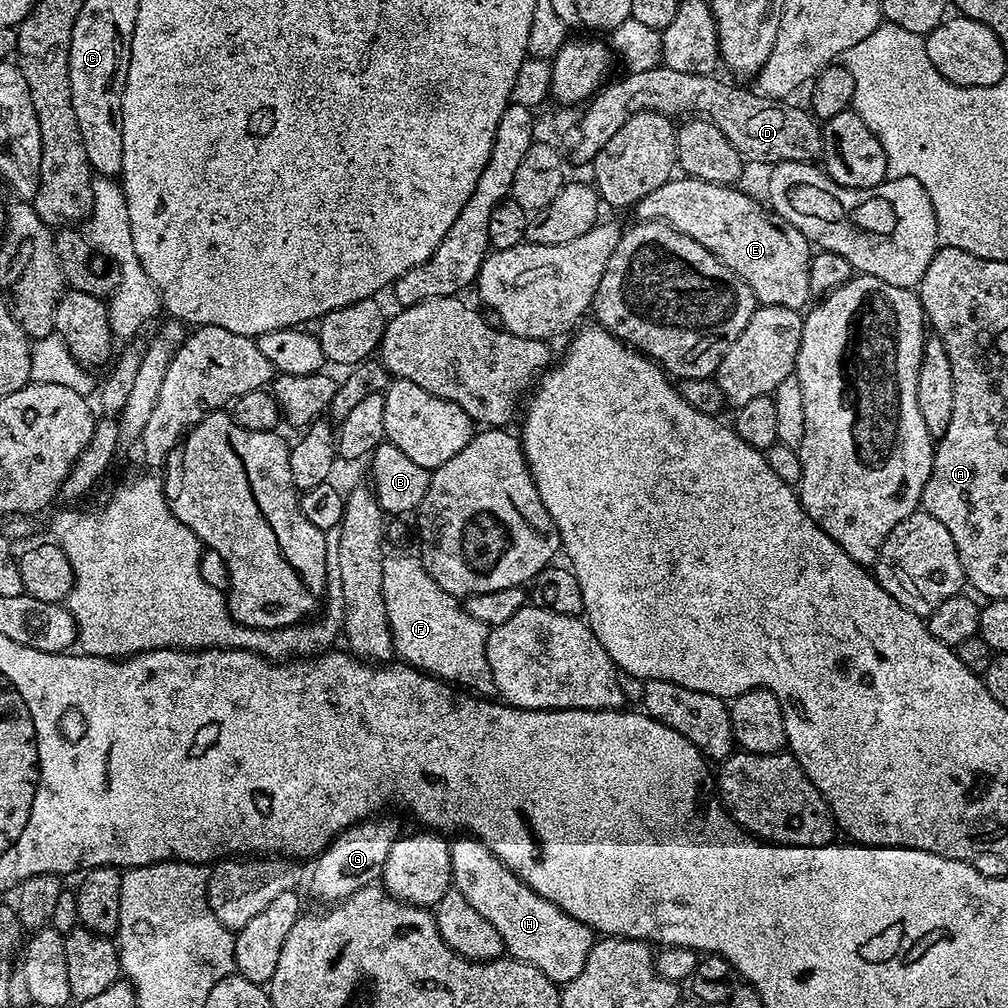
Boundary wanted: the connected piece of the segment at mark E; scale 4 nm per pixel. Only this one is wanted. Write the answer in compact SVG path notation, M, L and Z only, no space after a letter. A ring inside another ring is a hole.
M687 174L679 178L667 180L639 200L634 206L635 219L661 220L706 246L710 254L730 266L750 286L760 304L803 309L810 300L808 267L814 255L808 239L789 220L783 220L739 187L706 182Z

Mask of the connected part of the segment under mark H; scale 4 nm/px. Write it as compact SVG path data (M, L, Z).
M464 834L453 839L450 847L452 888L462 894L462 898L466 898L466 902L470 902L494 930L498 930L504 951L511 959L524 960L542 970L542 974L557 986L569 984L582 974L582 966L586 966L586 958L594 943L592 929L578 922L578 918L570 918L570 914L554 906L554 902L546 902L546 898L530 890L530 886L518 879L481 840Z

